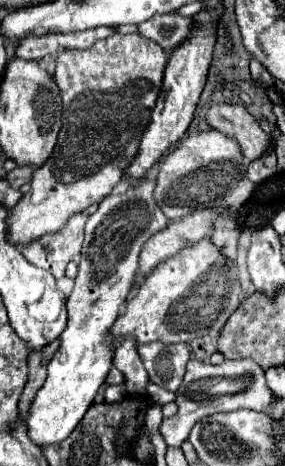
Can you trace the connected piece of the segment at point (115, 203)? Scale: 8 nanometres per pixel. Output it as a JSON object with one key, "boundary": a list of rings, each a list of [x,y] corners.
{"boundary":[[[148,177],[144,183],[130,185],[124,193],[108,195],[100,201],[98,211],[86,221],[78,277],[74,291],[66,301],[68,325],[60,335],[62,345],[48,363],[48,377],[30,407],[28,435],[40,447],[60,443],[72,433],[114,367],[112,359],[118,339],[110,329],[134,291],[140,251],[156,231],[162,231],[170,223],[154,199],[154,189],[156,179]]]}

